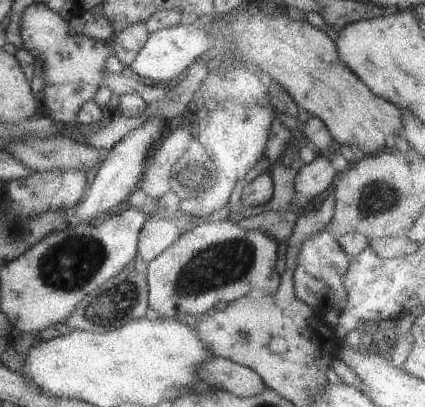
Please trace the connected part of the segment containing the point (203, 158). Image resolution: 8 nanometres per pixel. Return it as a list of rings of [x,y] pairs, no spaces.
[[[196,139],[172,172],[172,191],[181,200],[192,200],[214,188],[218,178],[217,163]]]

